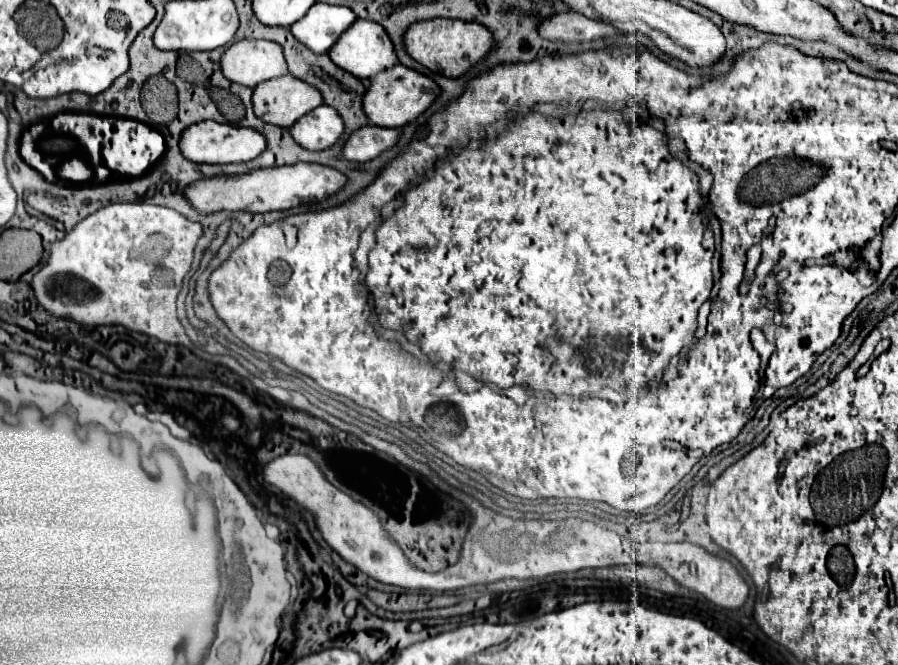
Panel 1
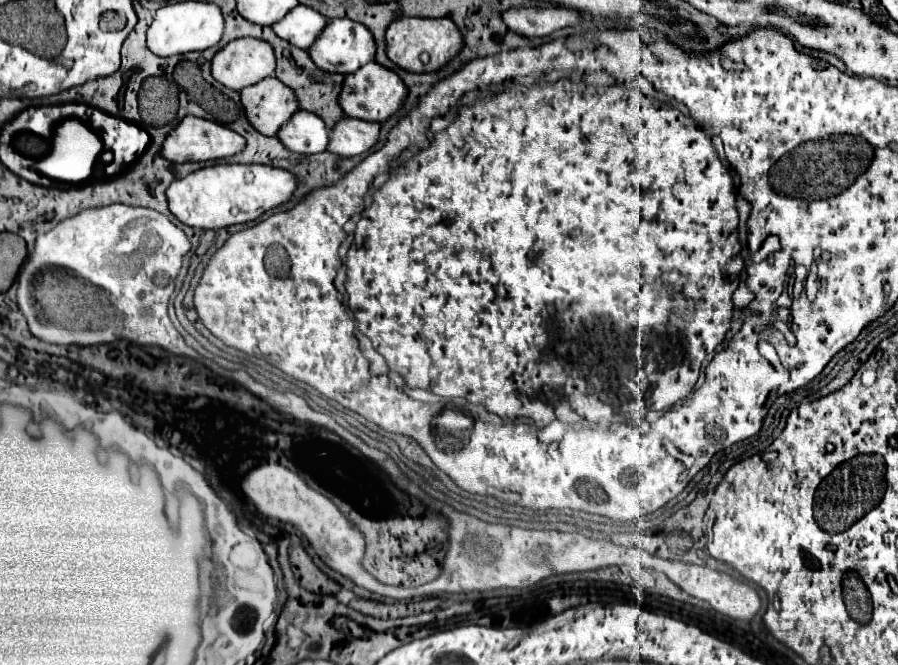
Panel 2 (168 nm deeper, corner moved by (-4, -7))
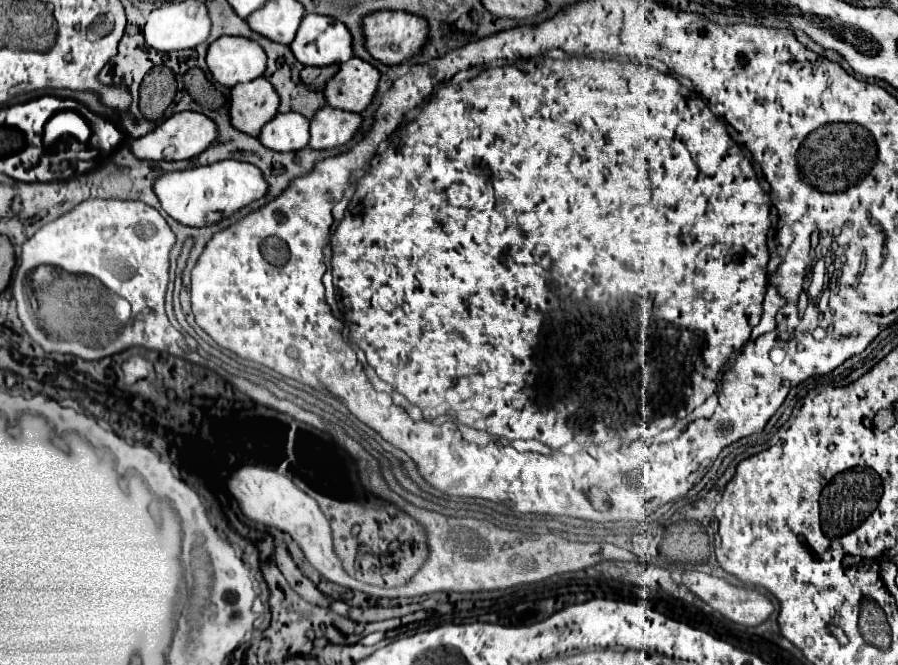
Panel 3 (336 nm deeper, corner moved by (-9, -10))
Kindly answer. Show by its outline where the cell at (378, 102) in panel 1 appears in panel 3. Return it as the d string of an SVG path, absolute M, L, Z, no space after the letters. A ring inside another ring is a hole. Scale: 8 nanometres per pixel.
M353 57L343 63L339 73L327 83L327 105L341 111L363 113L371 105L379 89L379 79L381 73L373 65L359 57Z

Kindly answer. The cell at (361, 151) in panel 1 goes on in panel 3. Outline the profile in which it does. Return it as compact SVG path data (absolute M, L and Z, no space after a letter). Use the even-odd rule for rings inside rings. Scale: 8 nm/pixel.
M323 107L311 119L311 149L337 149L349 143L361 129L363 117L359 113Z

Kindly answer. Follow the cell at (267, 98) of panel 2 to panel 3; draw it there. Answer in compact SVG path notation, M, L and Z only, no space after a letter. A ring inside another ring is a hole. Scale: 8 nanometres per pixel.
M265 77L235 85L231 89L229 113L235 129L257 137L261 127L279 113L279 95Z

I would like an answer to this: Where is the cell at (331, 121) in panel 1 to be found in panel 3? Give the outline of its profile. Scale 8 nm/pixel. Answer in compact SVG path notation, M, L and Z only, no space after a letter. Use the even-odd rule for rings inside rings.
M279 113L263 127L259 141L273 151L305 149L309 143L309 119L297 113Z

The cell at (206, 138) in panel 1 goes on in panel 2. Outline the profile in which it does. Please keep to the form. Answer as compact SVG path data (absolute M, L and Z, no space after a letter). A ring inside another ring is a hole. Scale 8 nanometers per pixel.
M186 116L164 138L162 148L160 148L160 156L164 156L170 162L176 162L176 164L182 164L182 162L206 162L206 160L234 156L242 148L244 148L244 138L240 138L230 128L226 128L226 126L218 124L218 122L212 122L212 120Z

